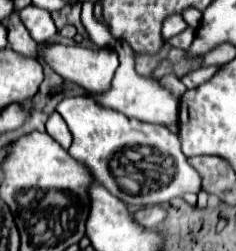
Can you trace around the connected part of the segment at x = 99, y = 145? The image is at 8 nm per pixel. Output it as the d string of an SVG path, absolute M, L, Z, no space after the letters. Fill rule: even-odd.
M90 97L62 99L56 111L74 137L68 153L88 167L90 175L126 205L164 205L174 197L182 197L184 191L200 191L200 175L188 165L180 151L178 135L168 133L162 125L128 119L118 111L96 105ZM122 185L128 185L130 191Z

